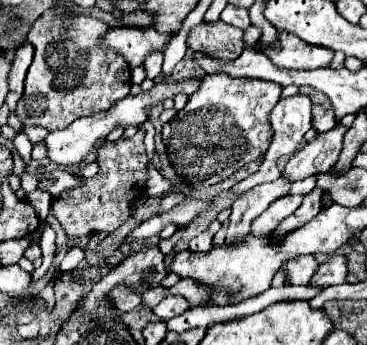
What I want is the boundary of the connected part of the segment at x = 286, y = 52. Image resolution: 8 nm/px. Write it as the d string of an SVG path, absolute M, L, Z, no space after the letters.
M279 31L279 41L265 49L265 55L285 69L319 69L333 61L333 51L317 47L293 37L291 33Z

